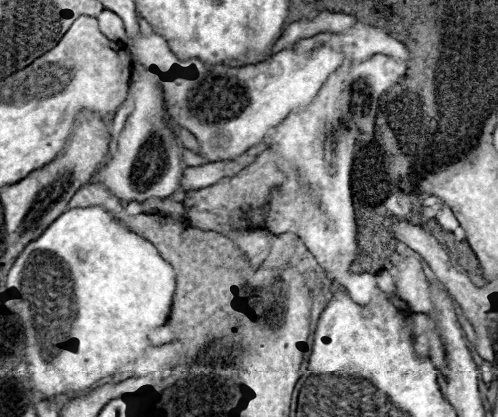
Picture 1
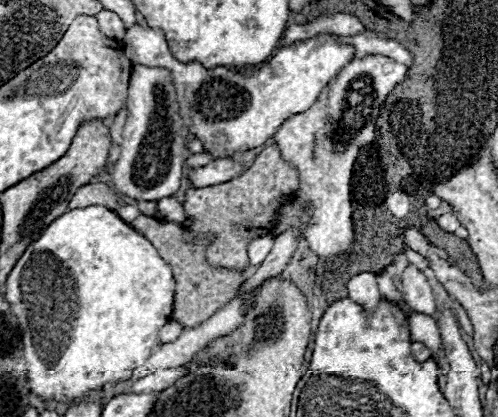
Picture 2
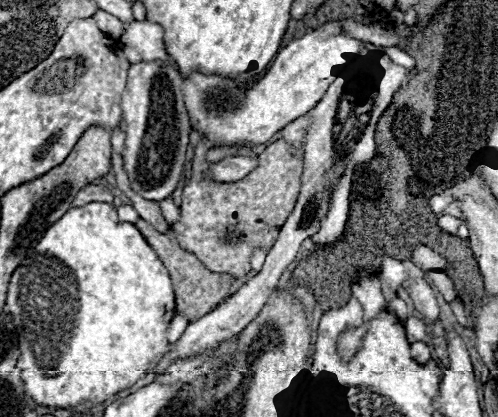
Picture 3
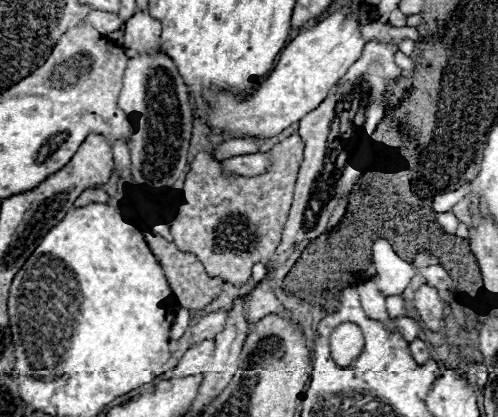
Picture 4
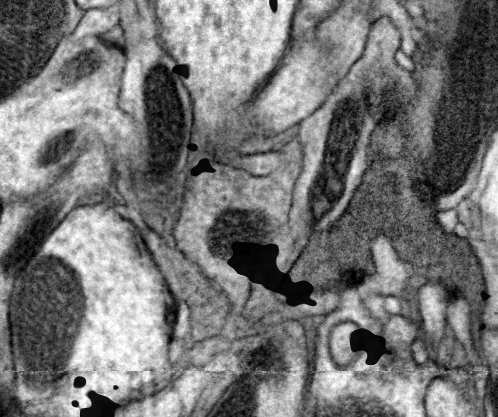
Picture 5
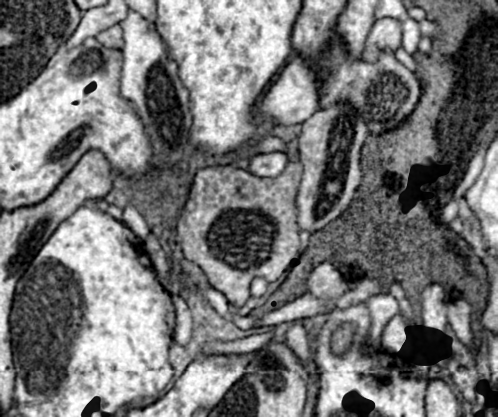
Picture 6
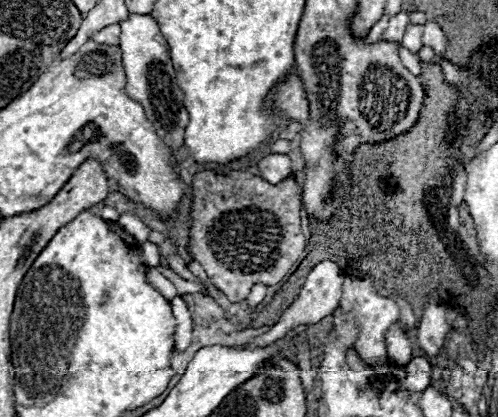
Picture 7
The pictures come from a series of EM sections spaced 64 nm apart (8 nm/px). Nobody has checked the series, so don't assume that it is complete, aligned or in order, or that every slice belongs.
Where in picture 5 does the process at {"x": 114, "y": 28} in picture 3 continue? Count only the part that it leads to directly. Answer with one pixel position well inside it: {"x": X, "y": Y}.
{"x": 95, "y": 21}

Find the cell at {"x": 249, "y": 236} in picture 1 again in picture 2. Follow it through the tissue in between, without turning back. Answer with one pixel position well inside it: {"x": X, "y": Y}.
{"x": 258, "y": 249}

